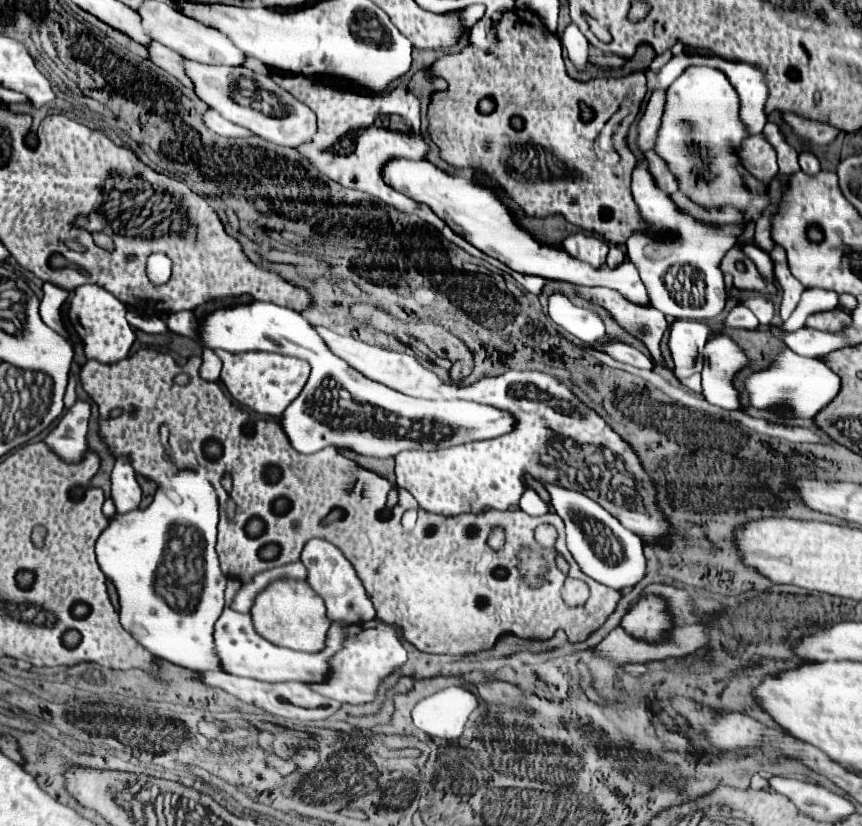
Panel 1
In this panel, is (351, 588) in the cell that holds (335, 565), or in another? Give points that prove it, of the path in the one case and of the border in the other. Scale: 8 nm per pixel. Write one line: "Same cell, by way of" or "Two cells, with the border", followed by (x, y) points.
Same cell, by way of (348, 574)

